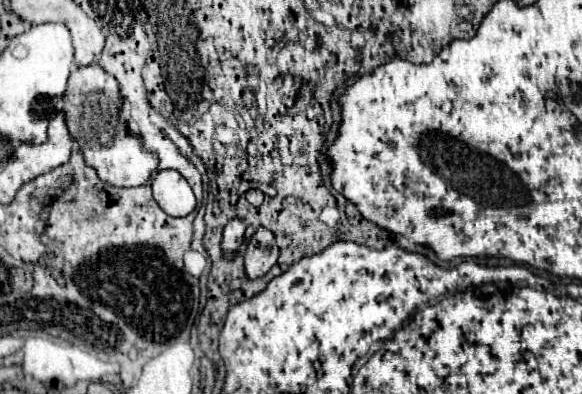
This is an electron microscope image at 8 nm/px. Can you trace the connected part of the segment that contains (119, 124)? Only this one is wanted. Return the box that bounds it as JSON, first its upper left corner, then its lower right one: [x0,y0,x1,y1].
[62,61,158,187]

